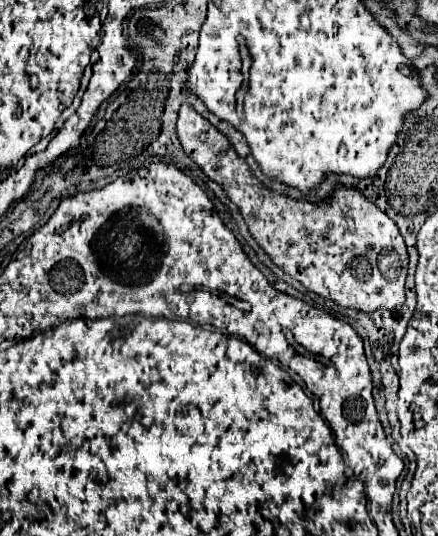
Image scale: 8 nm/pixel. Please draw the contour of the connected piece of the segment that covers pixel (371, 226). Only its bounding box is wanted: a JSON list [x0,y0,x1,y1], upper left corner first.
[176,105,408,313]

